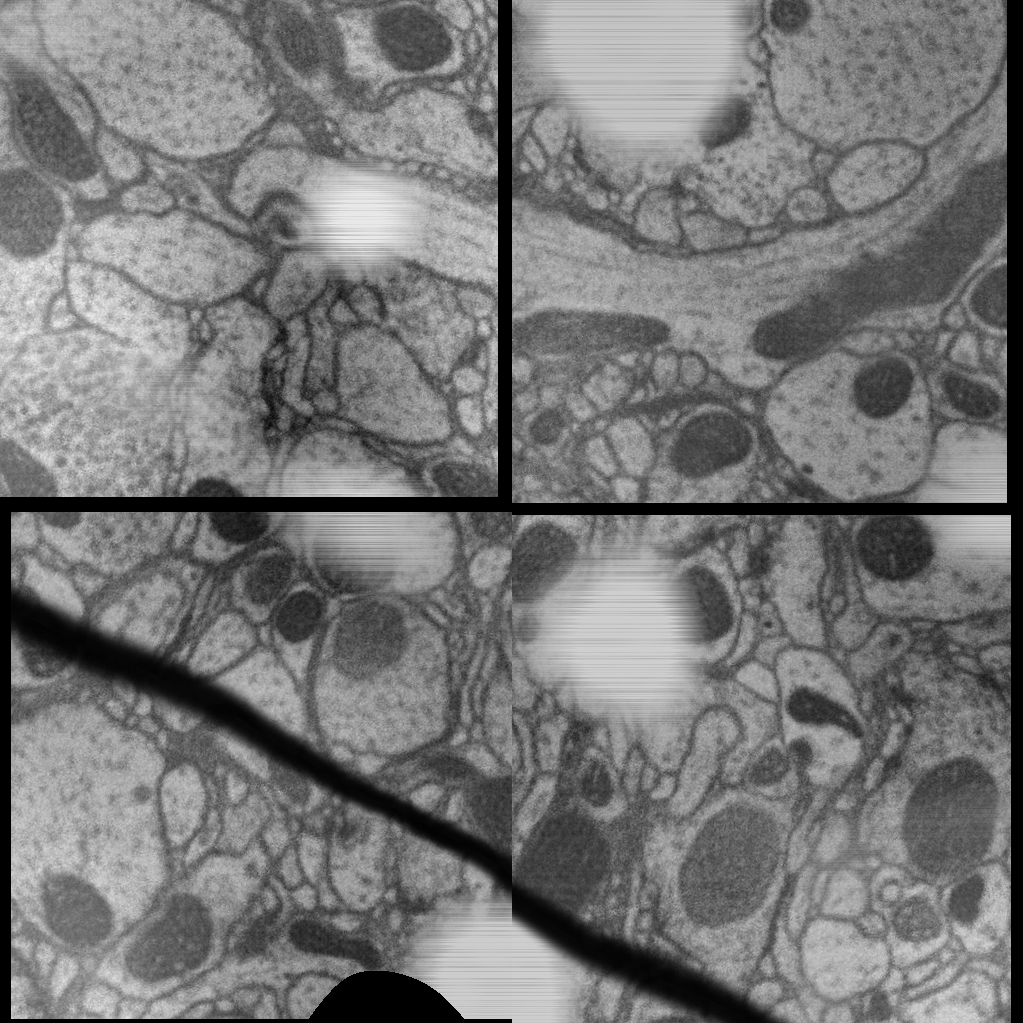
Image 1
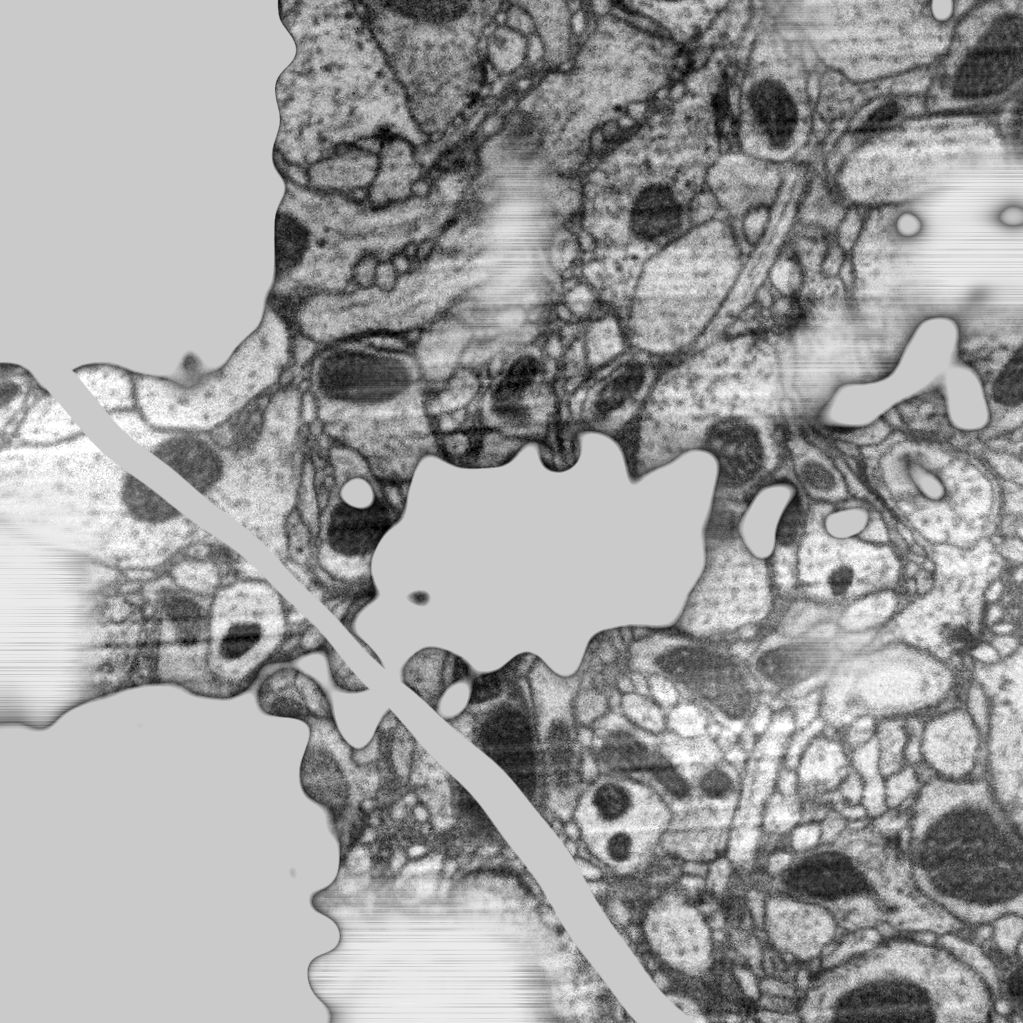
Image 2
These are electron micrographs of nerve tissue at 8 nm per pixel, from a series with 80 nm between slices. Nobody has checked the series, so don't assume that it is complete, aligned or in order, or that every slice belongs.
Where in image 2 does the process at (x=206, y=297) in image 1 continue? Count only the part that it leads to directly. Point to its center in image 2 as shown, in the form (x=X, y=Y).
(x=920, y=157)

